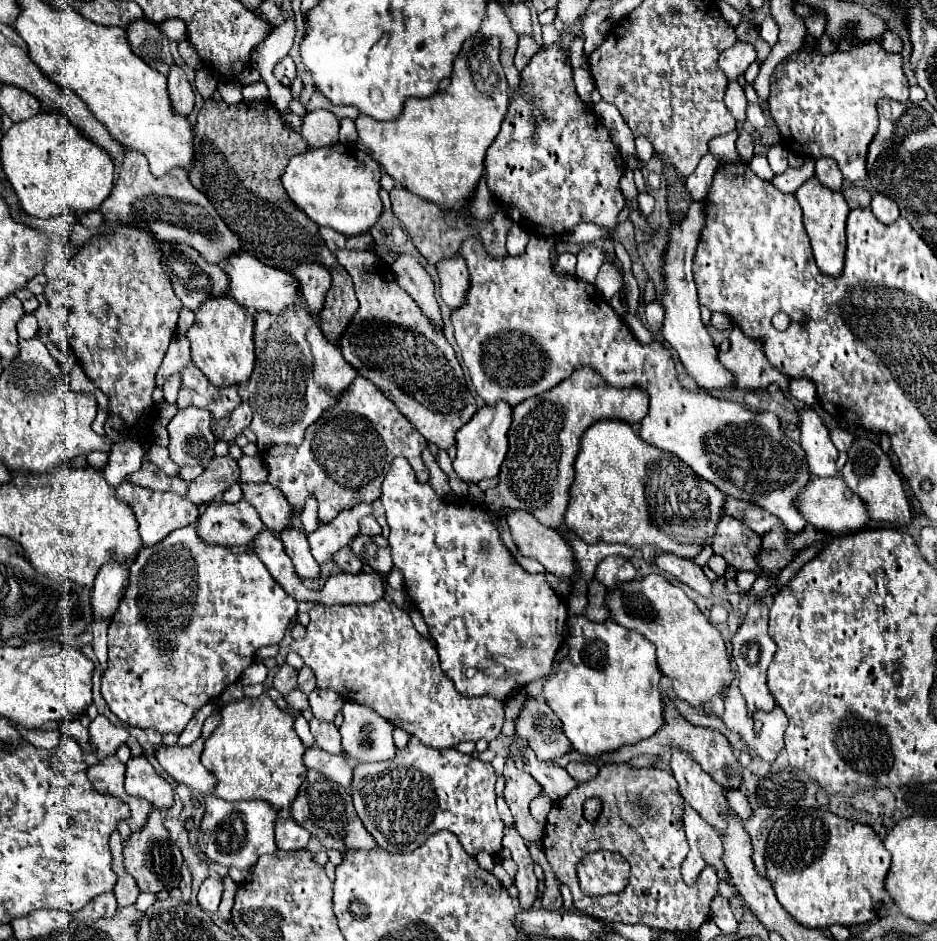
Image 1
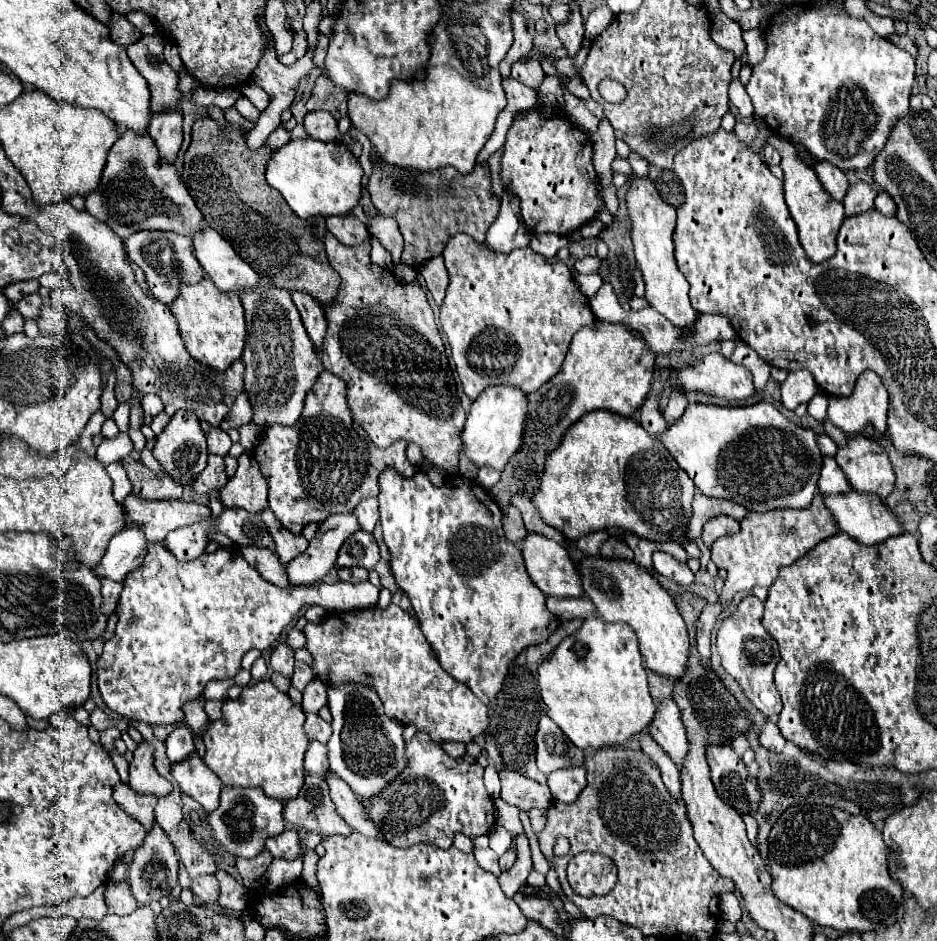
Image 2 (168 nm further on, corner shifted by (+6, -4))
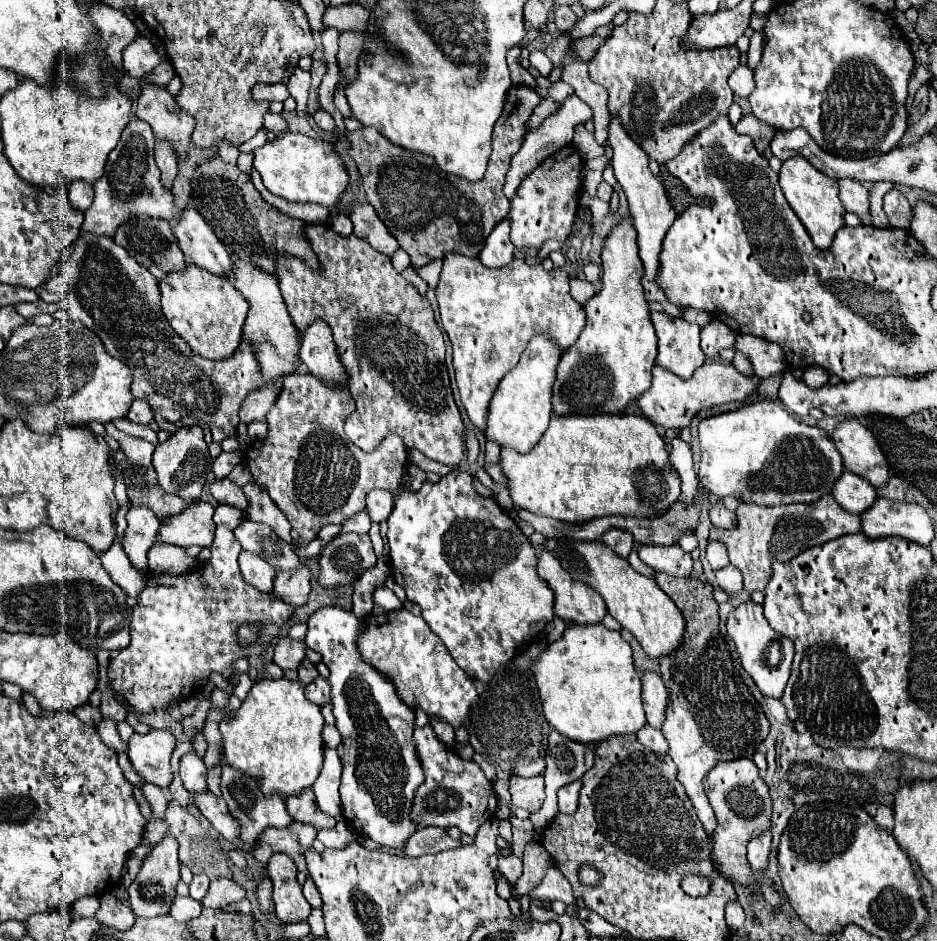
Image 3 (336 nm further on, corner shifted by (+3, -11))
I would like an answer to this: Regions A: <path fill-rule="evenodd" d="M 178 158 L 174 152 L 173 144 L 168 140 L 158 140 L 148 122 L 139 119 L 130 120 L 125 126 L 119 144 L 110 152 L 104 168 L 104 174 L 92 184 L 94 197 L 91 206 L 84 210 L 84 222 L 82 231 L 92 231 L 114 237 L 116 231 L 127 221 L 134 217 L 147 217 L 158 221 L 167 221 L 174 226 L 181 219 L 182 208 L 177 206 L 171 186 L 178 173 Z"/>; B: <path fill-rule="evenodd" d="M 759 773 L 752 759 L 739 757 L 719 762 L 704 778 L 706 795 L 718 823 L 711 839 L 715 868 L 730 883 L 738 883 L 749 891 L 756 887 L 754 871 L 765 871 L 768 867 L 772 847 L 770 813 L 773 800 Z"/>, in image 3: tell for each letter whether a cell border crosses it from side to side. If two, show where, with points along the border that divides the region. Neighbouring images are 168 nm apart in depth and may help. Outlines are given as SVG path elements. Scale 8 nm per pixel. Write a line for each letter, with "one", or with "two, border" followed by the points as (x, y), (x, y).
A: two, border (156, 139), (153, 147), (153, 157), (159, 170), (160, 181), (170, 189)
B: two, border (769, 831), (766, 830), (756, 835), (746, 846), (745, 856), (749, 866), (754, 870)

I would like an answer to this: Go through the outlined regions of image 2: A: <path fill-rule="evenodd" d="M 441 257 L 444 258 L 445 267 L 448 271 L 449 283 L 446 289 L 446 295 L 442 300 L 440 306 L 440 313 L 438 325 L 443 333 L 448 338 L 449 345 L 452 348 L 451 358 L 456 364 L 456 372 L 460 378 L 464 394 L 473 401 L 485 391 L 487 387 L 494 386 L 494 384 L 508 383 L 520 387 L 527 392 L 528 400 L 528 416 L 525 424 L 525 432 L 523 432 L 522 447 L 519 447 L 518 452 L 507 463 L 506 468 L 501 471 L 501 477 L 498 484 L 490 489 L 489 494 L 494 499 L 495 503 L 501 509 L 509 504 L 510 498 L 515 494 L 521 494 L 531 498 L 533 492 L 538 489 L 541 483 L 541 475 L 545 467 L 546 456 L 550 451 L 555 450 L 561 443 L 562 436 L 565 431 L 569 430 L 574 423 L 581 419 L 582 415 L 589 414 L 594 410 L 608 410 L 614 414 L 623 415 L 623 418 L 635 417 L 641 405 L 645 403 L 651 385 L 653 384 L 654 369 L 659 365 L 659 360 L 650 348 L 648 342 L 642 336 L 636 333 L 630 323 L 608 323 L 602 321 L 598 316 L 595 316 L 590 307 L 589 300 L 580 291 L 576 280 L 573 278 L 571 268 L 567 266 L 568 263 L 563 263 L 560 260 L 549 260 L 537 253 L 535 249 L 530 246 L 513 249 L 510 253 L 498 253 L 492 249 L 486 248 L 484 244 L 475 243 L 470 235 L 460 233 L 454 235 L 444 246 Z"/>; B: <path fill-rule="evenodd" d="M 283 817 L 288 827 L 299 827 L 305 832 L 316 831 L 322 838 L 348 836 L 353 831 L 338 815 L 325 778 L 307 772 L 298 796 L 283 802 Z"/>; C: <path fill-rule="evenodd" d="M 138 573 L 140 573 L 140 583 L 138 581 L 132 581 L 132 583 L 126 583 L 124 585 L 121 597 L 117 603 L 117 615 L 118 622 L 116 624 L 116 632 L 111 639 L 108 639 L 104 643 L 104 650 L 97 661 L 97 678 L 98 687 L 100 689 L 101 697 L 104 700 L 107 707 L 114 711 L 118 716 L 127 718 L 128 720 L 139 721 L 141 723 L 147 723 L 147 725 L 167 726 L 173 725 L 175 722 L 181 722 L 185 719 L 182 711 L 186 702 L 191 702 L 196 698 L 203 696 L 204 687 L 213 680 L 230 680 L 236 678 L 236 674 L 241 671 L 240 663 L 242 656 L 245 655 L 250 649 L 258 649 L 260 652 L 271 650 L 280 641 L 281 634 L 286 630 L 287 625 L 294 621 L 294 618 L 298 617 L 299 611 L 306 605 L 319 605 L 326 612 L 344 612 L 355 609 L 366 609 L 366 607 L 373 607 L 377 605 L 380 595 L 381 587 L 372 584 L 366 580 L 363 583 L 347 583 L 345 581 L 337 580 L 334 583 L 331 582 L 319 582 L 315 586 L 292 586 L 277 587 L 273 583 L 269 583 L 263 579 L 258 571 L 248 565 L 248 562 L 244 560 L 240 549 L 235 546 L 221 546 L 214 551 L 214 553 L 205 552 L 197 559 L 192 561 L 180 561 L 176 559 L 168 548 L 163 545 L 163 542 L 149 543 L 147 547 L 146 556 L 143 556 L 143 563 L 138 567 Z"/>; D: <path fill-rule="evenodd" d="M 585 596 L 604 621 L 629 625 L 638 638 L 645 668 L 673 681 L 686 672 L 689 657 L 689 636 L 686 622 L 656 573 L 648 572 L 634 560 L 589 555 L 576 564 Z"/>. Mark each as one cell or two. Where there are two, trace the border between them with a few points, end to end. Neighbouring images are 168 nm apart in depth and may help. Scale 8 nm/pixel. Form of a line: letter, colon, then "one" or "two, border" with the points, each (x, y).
A: two, border (595, 316), (592, 323), (582, 326), (573, 335), (559, 368), (546, 382), (528, 395)
B: one
C: one
D: one

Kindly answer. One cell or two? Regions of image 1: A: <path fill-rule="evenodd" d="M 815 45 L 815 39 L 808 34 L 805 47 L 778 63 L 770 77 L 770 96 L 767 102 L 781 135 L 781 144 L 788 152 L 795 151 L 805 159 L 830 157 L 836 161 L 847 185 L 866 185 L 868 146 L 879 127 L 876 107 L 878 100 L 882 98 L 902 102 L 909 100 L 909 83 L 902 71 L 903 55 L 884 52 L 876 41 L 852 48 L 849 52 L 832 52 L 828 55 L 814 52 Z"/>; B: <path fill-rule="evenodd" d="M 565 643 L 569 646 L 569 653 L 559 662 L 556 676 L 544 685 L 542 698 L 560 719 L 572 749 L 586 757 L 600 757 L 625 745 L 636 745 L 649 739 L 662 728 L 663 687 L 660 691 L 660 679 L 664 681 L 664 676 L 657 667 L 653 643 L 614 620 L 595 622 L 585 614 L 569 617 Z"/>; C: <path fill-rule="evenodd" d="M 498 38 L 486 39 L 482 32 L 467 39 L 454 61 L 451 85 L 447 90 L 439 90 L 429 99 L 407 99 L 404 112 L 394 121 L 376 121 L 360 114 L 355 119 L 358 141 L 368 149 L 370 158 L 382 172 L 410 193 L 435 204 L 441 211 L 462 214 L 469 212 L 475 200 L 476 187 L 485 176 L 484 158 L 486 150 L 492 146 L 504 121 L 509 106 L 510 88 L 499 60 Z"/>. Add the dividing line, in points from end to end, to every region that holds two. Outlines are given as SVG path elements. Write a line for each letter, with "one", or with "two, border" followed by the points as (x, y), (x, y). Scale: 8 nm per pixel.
A: one
B: one
C: one

